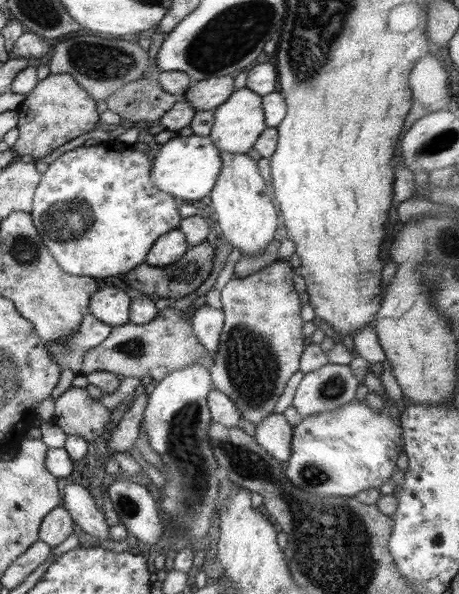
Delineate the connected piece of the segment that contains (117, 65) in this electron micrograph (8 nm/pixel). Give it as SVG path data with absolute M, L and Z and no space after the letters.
M74 32L66 40L58 40L54 53L48 63L50 74L70 74L76 83L99 103L130 82L143 79L147 70L148 51L139 44L124 40L104 40L98 36L86 36L86 32Z

